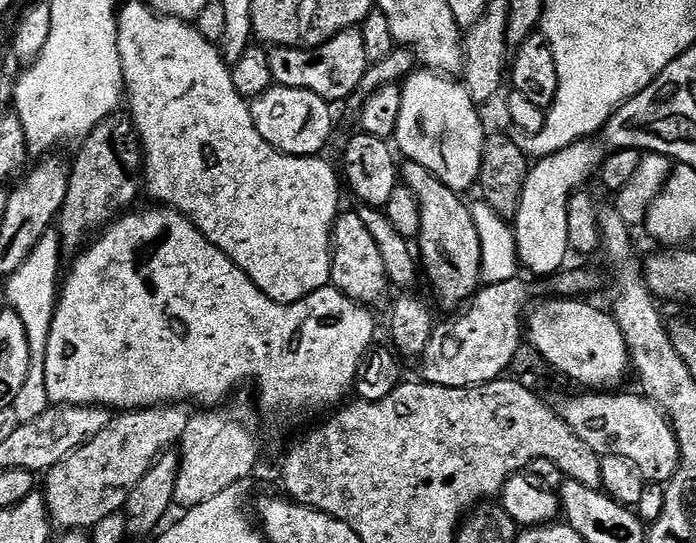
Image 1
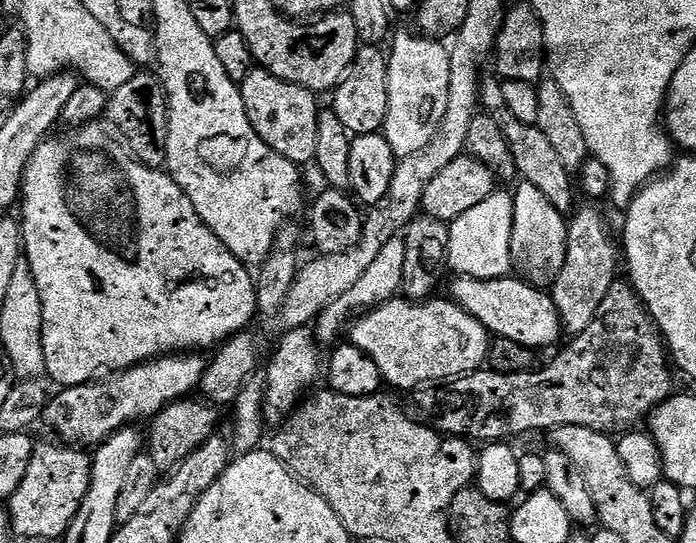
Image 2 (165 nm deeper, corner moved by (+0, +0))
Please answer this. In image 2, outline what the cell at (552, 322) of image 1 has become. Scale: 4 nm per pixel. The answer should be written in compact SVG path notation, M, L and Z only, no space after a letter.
M511 275L503 276L501 280L475 280L460 276L453 282L450 296L471 316L478 318L493 337L505 336L510 338L510 342L522 342L522 346L537 350L548 348L551 344L559 345L562 321L551 295L523 278L512 279Z

